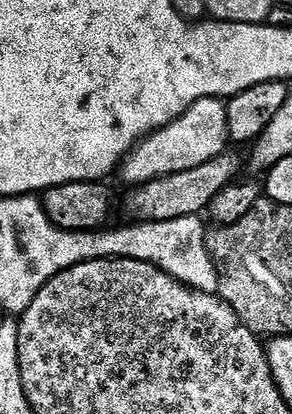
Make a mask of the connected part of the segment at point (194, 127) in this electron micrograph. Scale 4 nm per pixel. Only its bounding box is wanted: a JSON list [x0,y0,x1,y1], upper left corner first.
[119,97,230,187]

